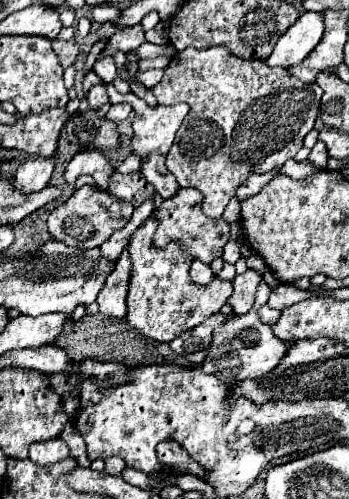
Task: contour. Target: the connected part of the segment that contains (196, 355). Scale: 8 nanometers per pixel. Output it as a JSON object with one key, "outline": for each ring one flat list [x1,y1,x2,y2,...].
{"outline":[[214,313,210,315,202,325,194,327,194,329,188,329,186,333,182,333,180,337,176,337,170,347,174,349,174,353,186,357,192,365,200,365,204,359,206,359,206,353,208,353,208,345,212,341,212,333,214,329,222,327,226,321,238,317,236,313,230,313,230,315,222,315,222,313]]}

